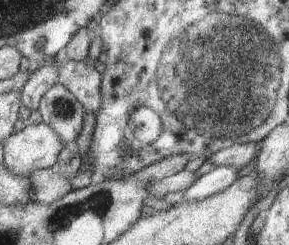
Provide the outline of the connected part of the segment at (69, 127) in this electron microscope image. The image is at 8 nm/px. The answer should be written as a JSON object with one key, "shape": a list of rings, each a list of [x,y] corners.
{"shape":[[[55,84],[43,93],[38,110],[43,123],[49,125],[61,137],[66,147],[73,148],[85,113],[81,103],[64,85]]]}

